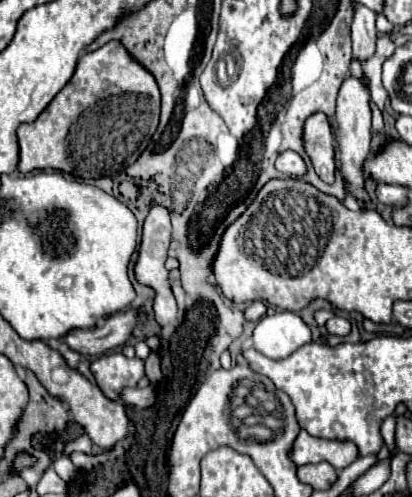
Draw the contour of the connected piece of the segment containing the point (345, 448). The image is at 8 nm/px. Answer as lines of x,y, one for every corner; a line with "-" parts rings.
302,429
292,443
290,459
296,465
328,461
332,467
344,469
354,459
358,459
358,455
356,455
356,447
352,447
352,443
340,443
340,441
328,441
328,439
312,437

